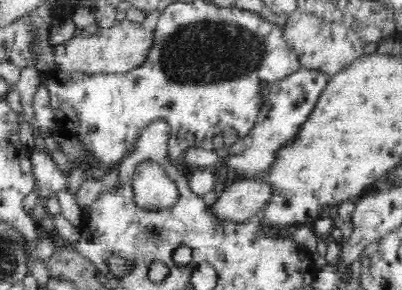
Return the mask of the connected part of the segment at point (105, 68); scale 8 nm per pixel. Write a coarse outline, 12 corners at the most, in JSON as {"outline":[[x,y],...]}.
{"outline":[[115,21],[53,47],[61,72],[123,75],[147,59],[153,32]]}

